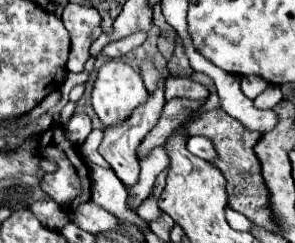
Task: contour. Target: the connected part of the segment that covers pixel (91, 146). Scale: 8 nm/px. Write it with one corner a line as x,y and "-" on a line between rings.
93,130
89,136
87,136
87,140
83,142
83,156
89,160
89,162
93,162
93,164
97,164
97,166
103,166
103,168
109,168
109,164
105,162
105,158
97,152
97,148
99,148
99,144
101,144
101,138
103,138
103,132
101,130

